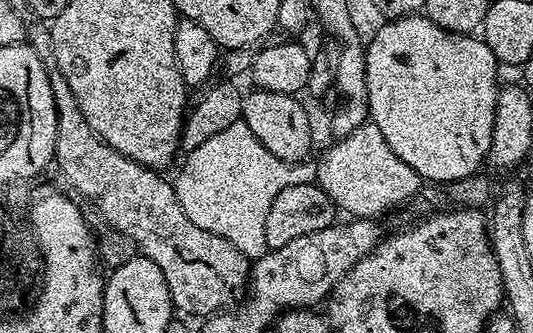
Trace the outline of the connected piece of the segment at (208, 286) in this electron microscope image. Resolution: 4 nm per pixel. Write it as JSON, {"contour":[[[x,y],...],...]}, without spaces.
{"contour":[[[27,22],[26,39],[28,40],[29,47],[36,53],[36,57],[40,57],[40,61],[44,65],[44,73],[48,73],[48,81],[52,85],[52,101],[56,105],[56,145],[54,146],[53,162],[56,164],[56,167],[58,163],[59,169],[62,170],[63,177],[74,186],[75,192],[73,191],[73,194],[75,196],[83,195],[83,197],[98,210],[99,217],[106,222],[105,226],[109,228],[109,230],[124,233],[124,237],[132,237],[134,247],[137,248],[137,250],[142,250],[139,252],[141,252],[145,258],[152,260],[152,262],[159,267],[160,273],[164,273],[164,281],[168,281],[168,293],[170,294],[170,300],[174,302],[175,312],[182,314],[183,311],[186,315],[202,315],[201,317],[209,317],[211,315],[217,315],[219,311],[227,310],[231,305],[237,304],[239,300],[243,298],[244,292],[248,287],[250,269],[252,266],[251,260],[247,259],[244,253],[240,253],[240,249],[236,249],[236,245],[232,245],[229,241],[224,241],[224,237],[216,237],[216,233],[208,233],[208,229],[200,229],[200,225],[188,221],[188,213],[184,213],[184,209],[176,197],[173,182],[171,182],[169,178],[166,180],[165,177],[162,176],[165,174],[159,173],[153,167],[145,167],[136,161],[132,161],[128,157],[124,157],[124,153],[120,153],[116,149],[109,147],[109,145],[94,132],[92,127],[88,125],[84,113],[80,113],[80,105],[76,101],[76,93],[72,93],[72,88],[68,86],[68,80],[64,78],[64,73],[60,73],[60,65],[56,65],[56,53],[54,52],[52,41],[50,40],[50,28],[45,22]]]}

